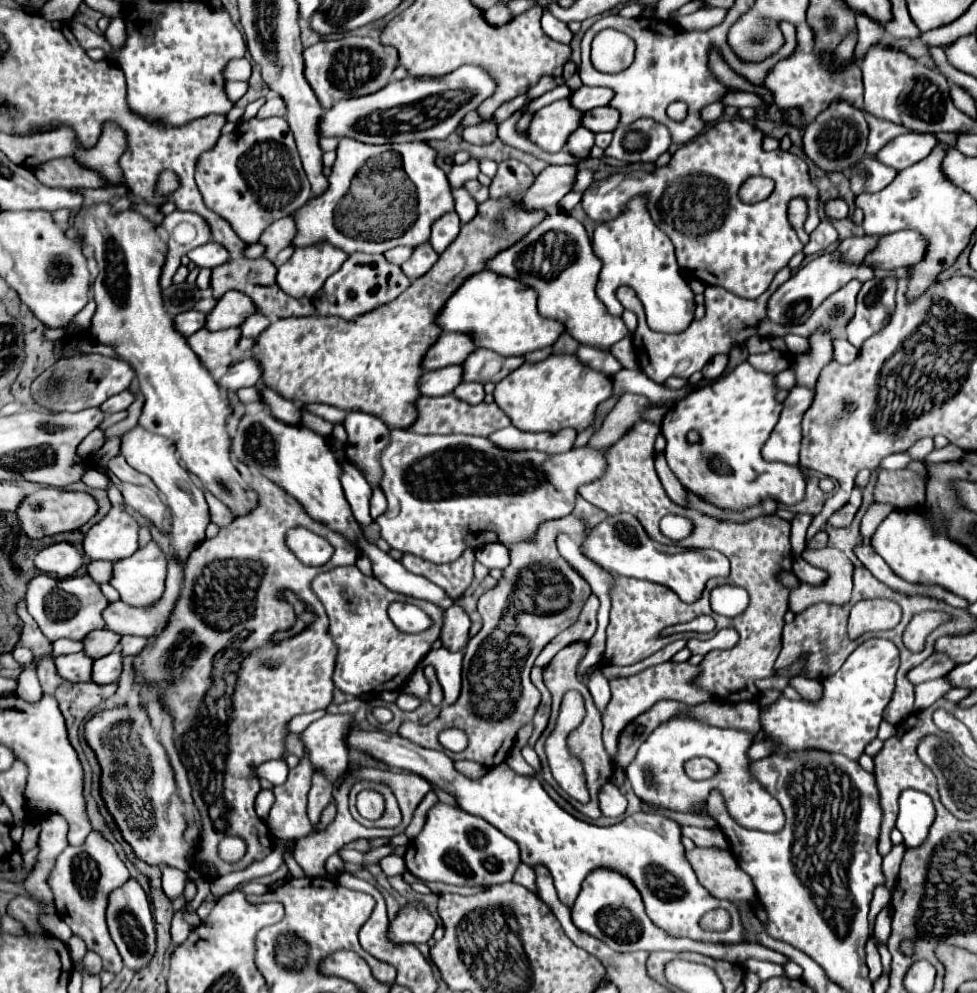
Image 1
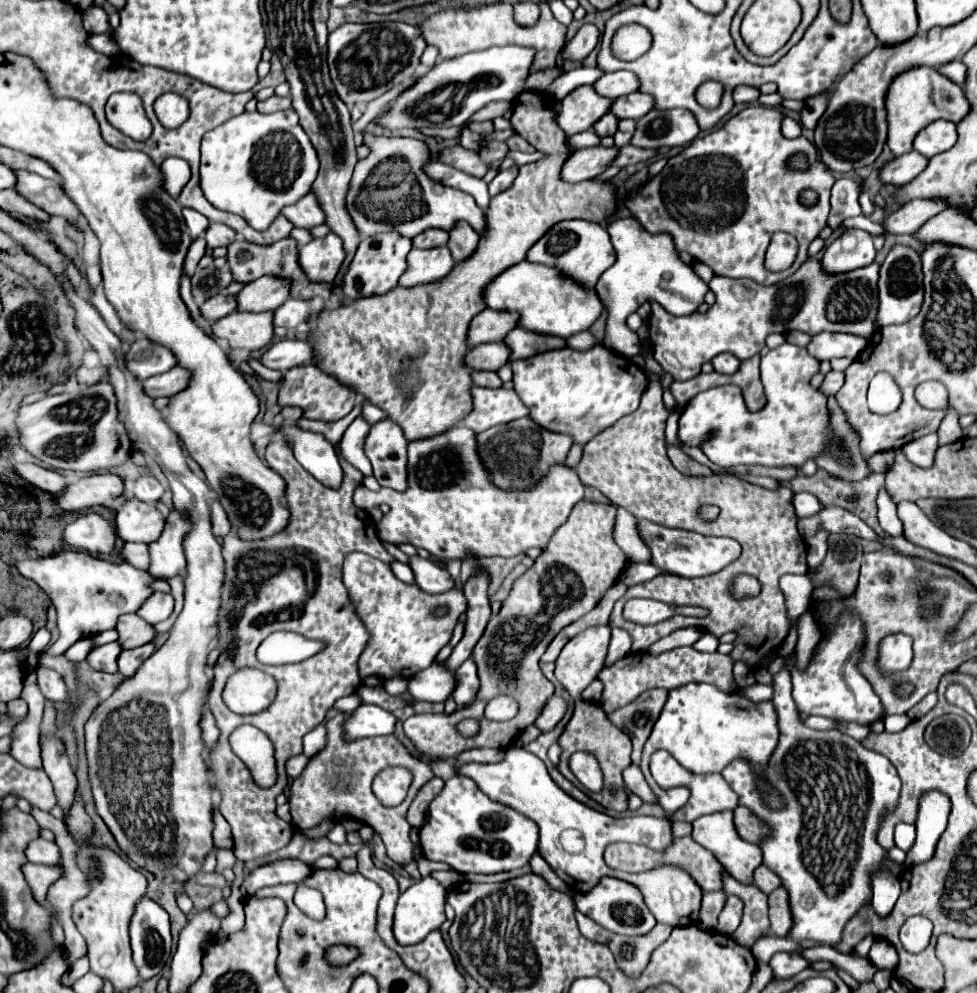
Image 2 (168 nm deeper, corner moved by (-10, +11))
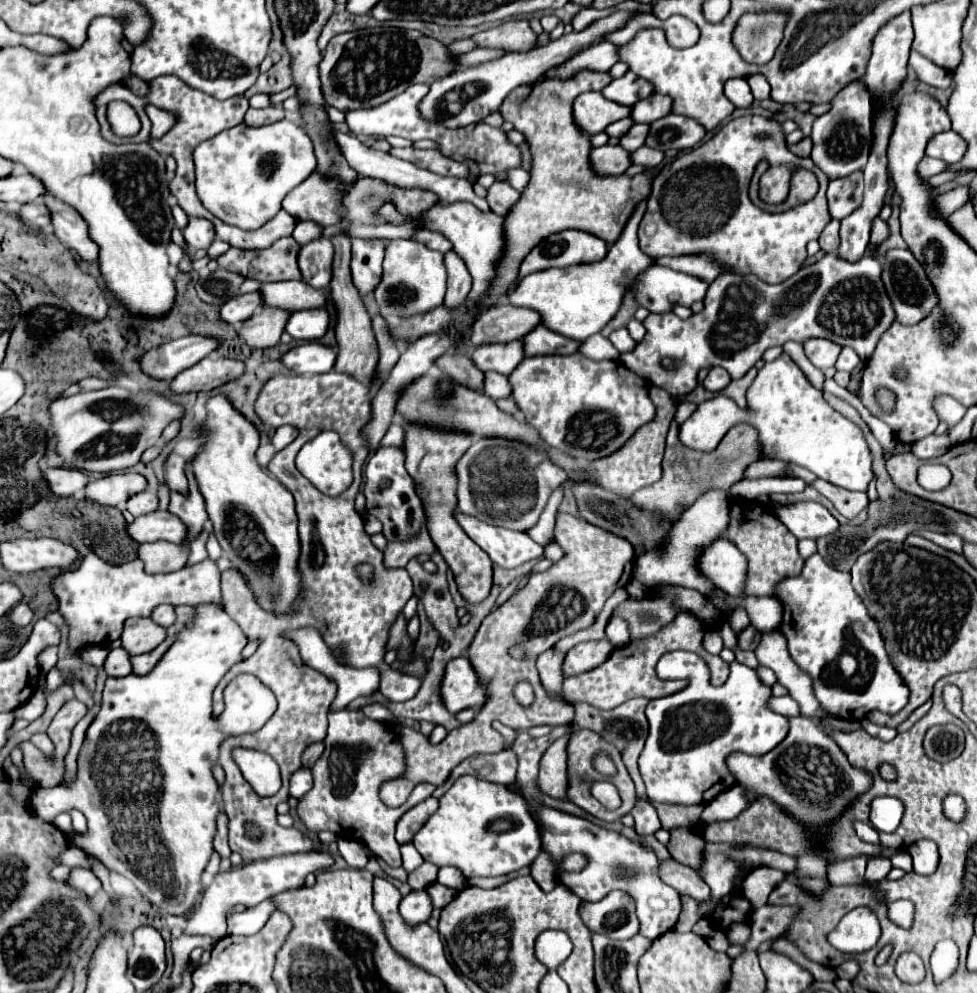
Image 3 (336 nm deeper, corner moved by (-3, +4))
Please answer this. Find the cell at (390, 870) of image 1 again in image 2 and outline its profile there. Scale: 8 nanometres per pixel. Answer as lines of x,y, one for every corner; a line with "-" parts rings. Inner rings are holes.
338,713
326,723
326,729
328,729
326,747
318,755
314,755
306,765
304,773
292,781
290,801
288,801
290,813
292,813
292,825
300,829
312,829
326,819
334,821
334,819
342,820
345,816
351,817
354,821
370,825
382,837
388,857
400,865
406,865
414,859
414,845
408,837
410,825
406,821
406,811
414,801
416,793
420,791
420,787
428,783
434,777
434,773
430,765
412,757
408,749
394,735
364,737
354,741
344,739
342,725
346,719
348,719
348,713
-
394,765
410,769
414,775
414,781
410,785
408,797
398,807
384,807
372,793
372,781
382,769
394,767

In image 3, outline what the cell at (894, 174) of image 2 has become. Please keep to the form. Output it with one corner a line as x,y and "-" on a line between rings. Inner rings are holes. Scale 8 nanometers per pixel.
923,158
917,166
917,174
921,178
927,178
927,176
933,176
933,174
939,174
947,168
947,162
941,162
941,160
935,160
935,158

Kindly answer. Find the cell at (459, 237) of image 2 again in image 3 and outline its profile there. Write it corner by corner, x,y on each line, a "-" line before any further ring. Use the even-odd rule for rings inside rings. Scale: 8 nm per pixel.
449,250
445,254
445,268
447,268
445,306
459,306
465,302
467,294
471,292
471,274
463,258
459,258
455,250

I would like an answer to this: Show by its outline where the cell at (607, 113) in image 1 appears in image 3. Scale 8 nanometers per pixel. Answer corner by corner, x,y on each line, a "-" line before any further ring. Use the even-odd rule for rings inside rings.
653,94
645,100
639,100
631,108
633,122
643,122
643,124
649,124
657,118
663,118
665,114
669,114
669,98
665,98
661,94

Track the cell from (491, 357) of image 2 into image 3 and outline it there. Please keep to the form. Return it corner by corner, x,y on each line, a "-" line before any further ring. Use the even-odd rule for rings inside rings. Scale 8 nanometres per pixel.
521,340
507,344
483,344
475,348
471,360
481,372
499,372
507,376
523,360
523,346

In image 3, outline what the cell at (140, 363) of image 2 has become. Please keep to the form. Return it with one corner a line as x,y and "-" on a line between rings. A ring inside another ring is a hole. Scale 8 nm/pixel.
185,336
167,344
155,346
141,356
141,370
155,380
173,380
181,370
197,364
209,356
221,340
205,336

